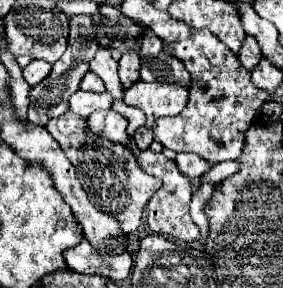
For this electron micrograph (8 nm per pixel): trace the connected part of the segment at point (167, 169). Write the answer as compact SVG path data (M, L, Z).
M143 150L139 156L139 166L155 176L163 178L163 188L159 192L155 192L155 196L147 202L145 214L147 214L147 228L151 232L157 234L165 234L165 236L173 236L177 240L183 242L195 242L199 238L199 228L195 226L195 222L189 216L189 204L191 204L191 196L193 196L193 188L187 180L187 176L183 176L173 160L167 160L163 154L155 154L151 150Z

